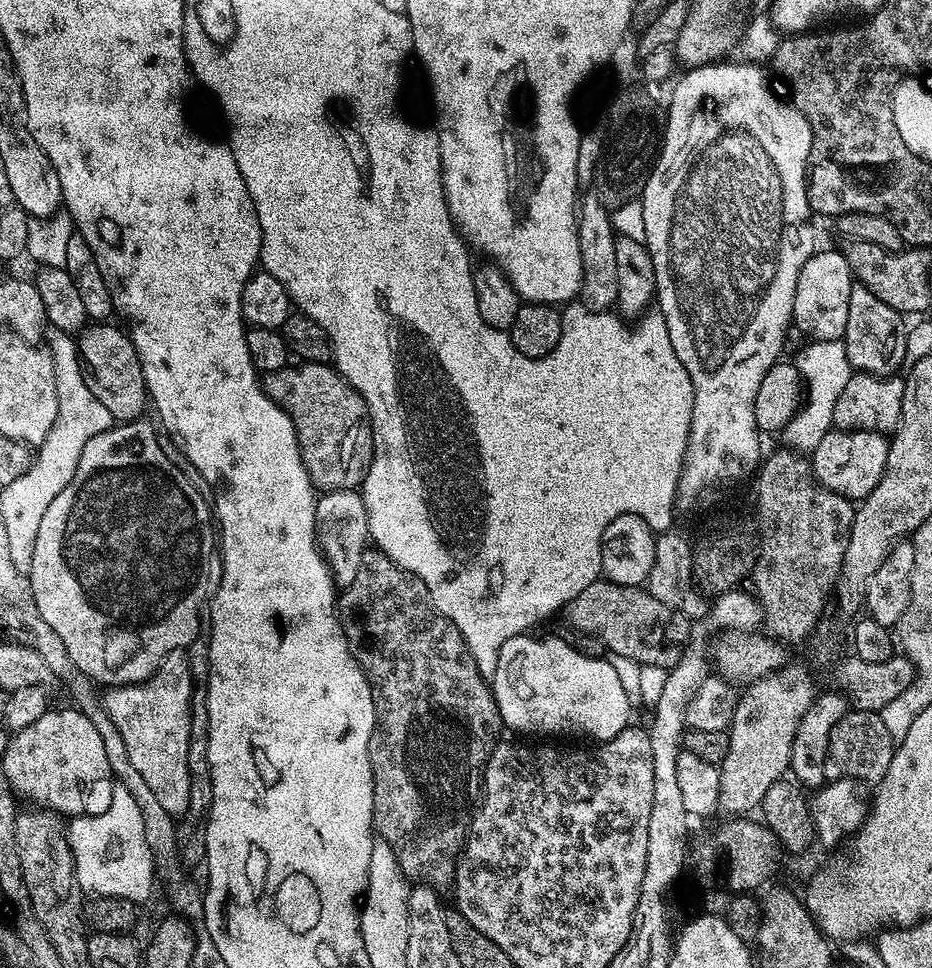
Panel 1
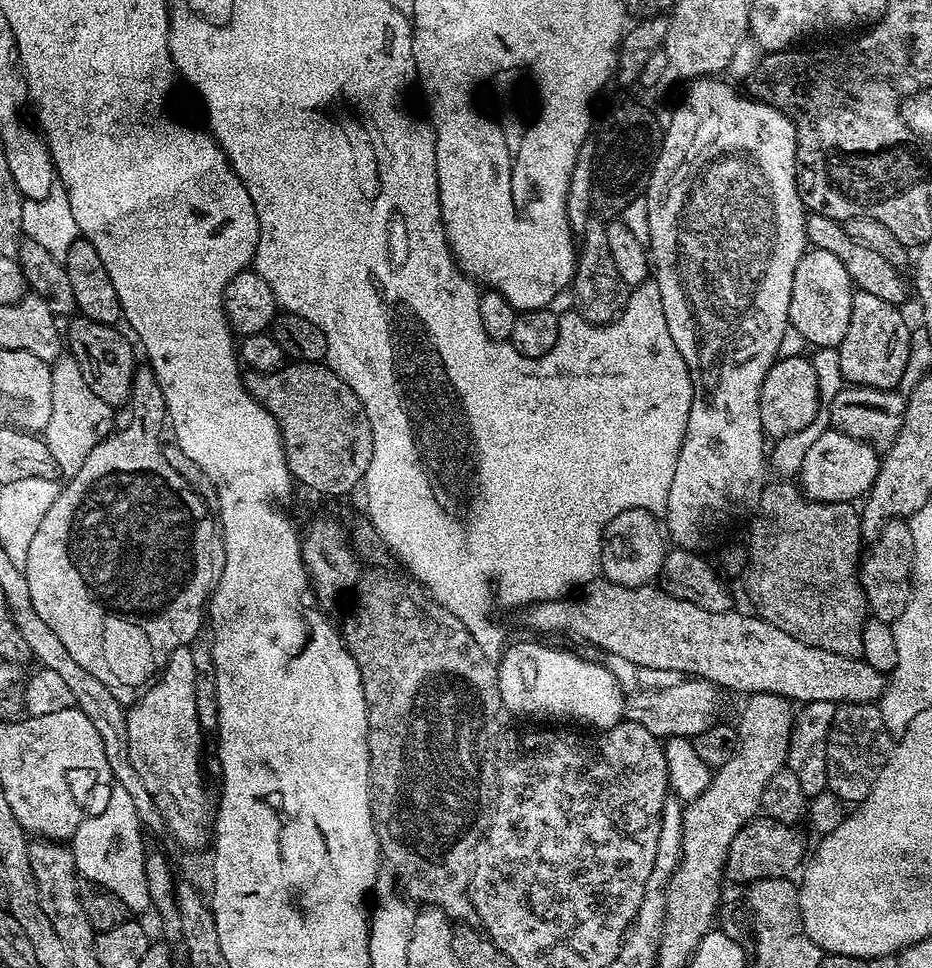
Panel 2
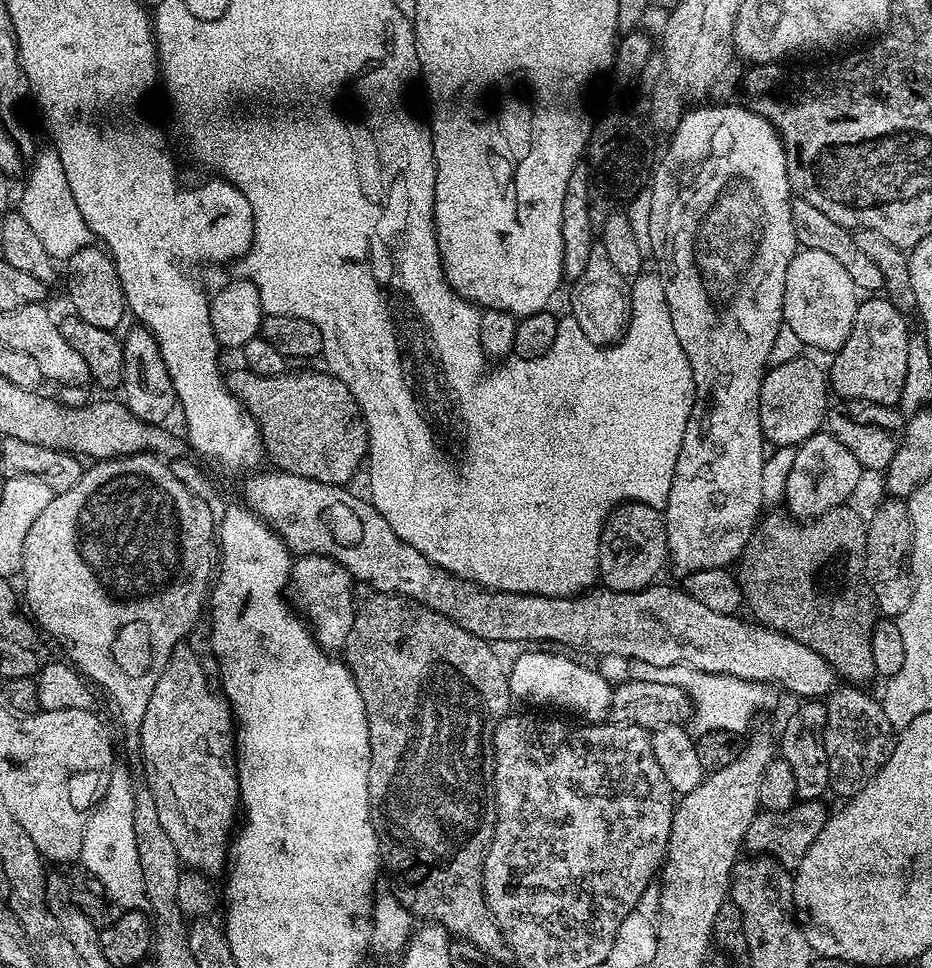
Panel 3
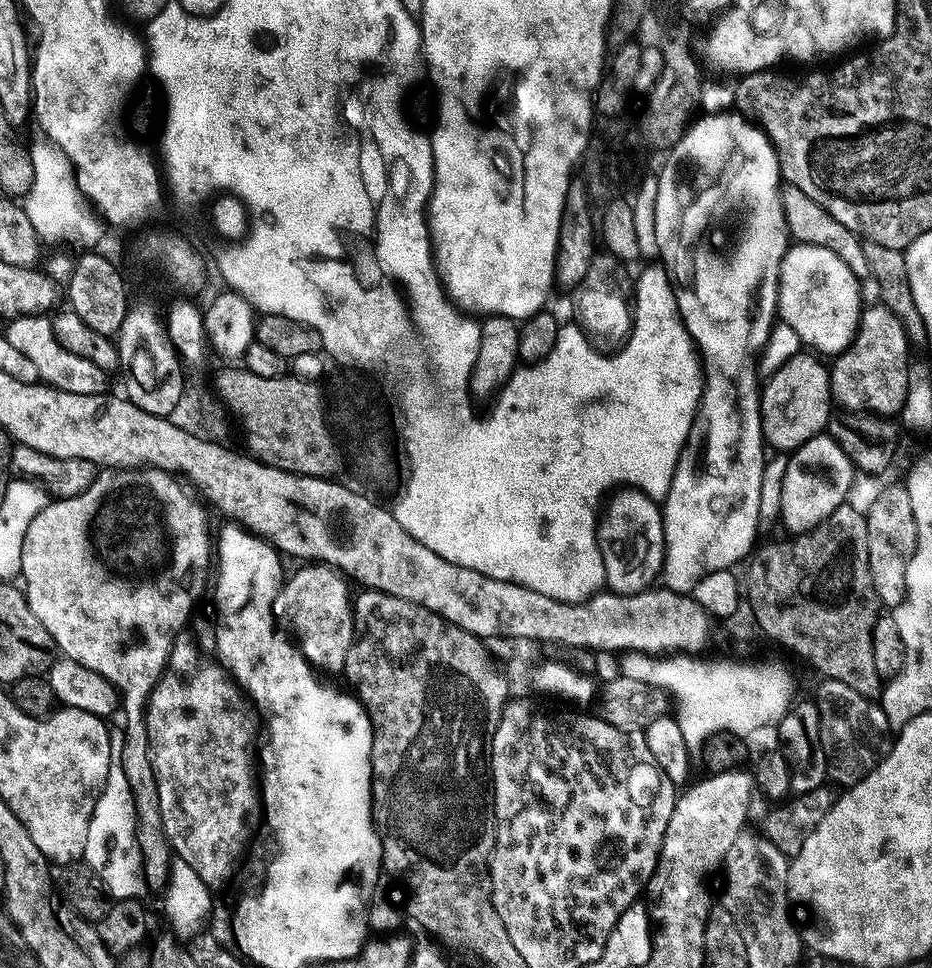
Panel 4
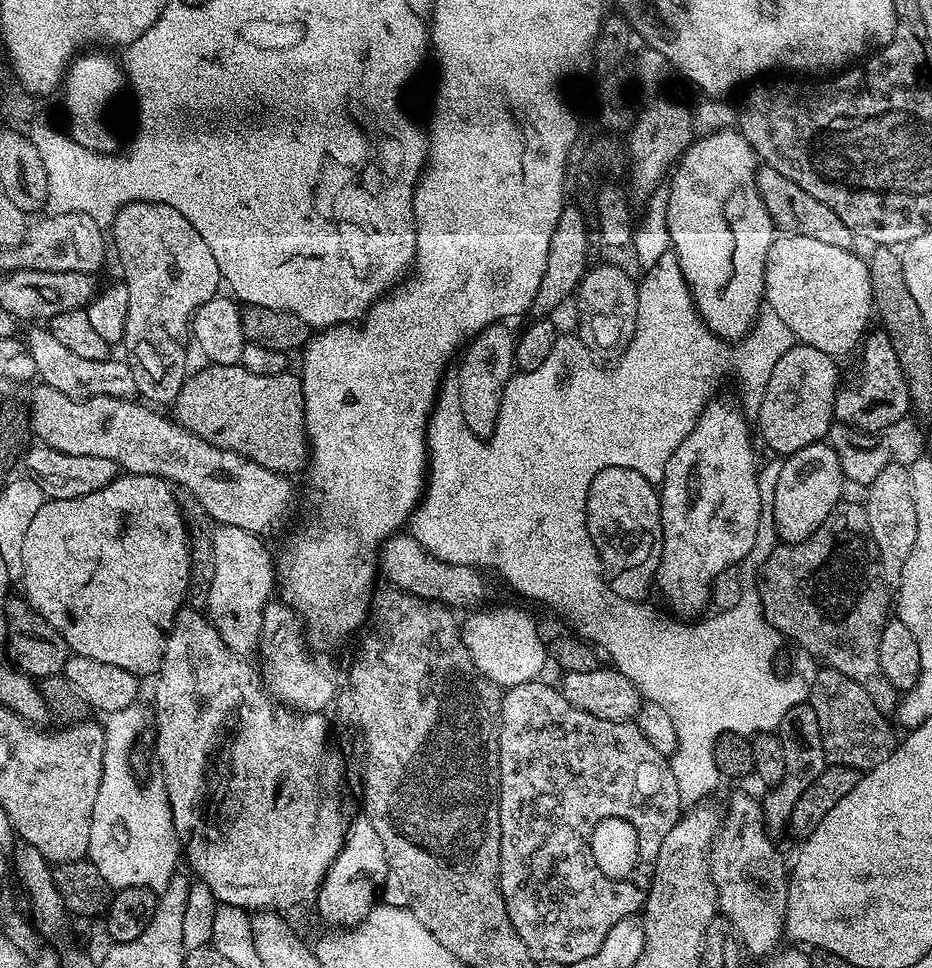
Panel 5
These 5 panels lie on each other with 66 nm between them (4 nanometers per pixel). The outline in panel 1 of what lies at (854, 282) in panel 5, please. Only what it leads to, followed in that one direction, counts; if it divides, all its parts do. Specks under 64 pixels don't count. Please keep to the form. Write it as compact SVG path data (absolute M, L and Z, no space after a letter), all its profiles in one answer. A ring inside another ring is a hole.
M817 250L813 252L798 274L798 286L794 290L792 324L803 332L805 337L812 340L841 339L846 330L853 287L854 277L843 251Z

